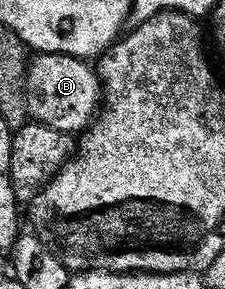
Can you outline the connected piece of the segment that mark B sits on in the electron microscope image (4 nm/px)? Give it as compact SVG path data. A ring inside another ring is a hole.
M41 53L31 58L28 78L24 84L28 100L29 118L37 125L54 127L69 135L80 135L91 126L102 109L100 74L87 60L62 55Z

